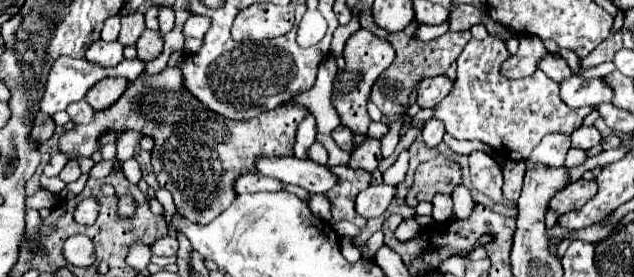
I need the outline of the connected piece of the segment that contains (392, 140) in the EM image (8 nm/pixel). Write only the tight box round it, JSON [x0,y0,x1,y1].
[381,113,406,158]

